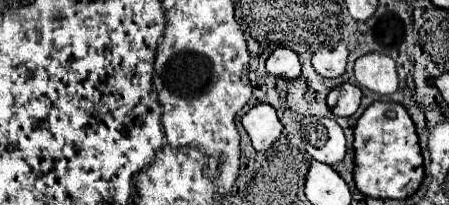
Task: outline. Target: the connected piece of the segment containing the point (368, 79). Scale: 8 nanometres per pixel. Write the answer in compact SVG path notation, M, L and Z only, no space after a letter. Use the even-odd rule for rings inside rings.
M367 53L355 61L355 79L359 85L379 95L391 95L397 91L395 61L383 53Z

